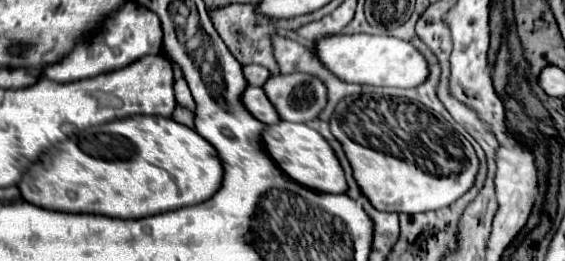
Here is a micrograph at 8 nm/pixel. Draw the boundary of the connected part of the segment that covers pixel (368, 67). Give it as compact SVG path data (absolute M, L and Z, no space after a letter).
M326 36L318 40L320 62L346 82L372 84L372 86L394 86L394 88L416 88L428 80L428 60L406 40L394 36Z

